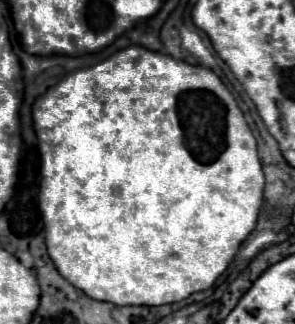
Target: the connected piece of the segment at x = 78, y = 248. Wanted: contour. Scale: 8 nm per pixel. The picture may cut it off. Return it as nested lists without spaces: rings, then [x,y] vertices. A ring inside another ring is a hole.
[[[140,45],[128,47],[112,55],[110,59],[74,71],[57,85],[40,95],[32,105],[32,121],[38,137],[40,151],[39,211],[44,224],[45,245],[56,269],[74,287],[82,289],[88,297],[96,301],[108,301],[115,306],[158,307],[182,301],[196,291],[210,289],[214,281],[226,271],[232,257],[236,255],[240,243],[256,227],[256,219],[262,207],[264,173],[258,159],[256,139],[236,103],[232,93],[224,83],[206,67],[188,65],[164,53],[148,51]]]

